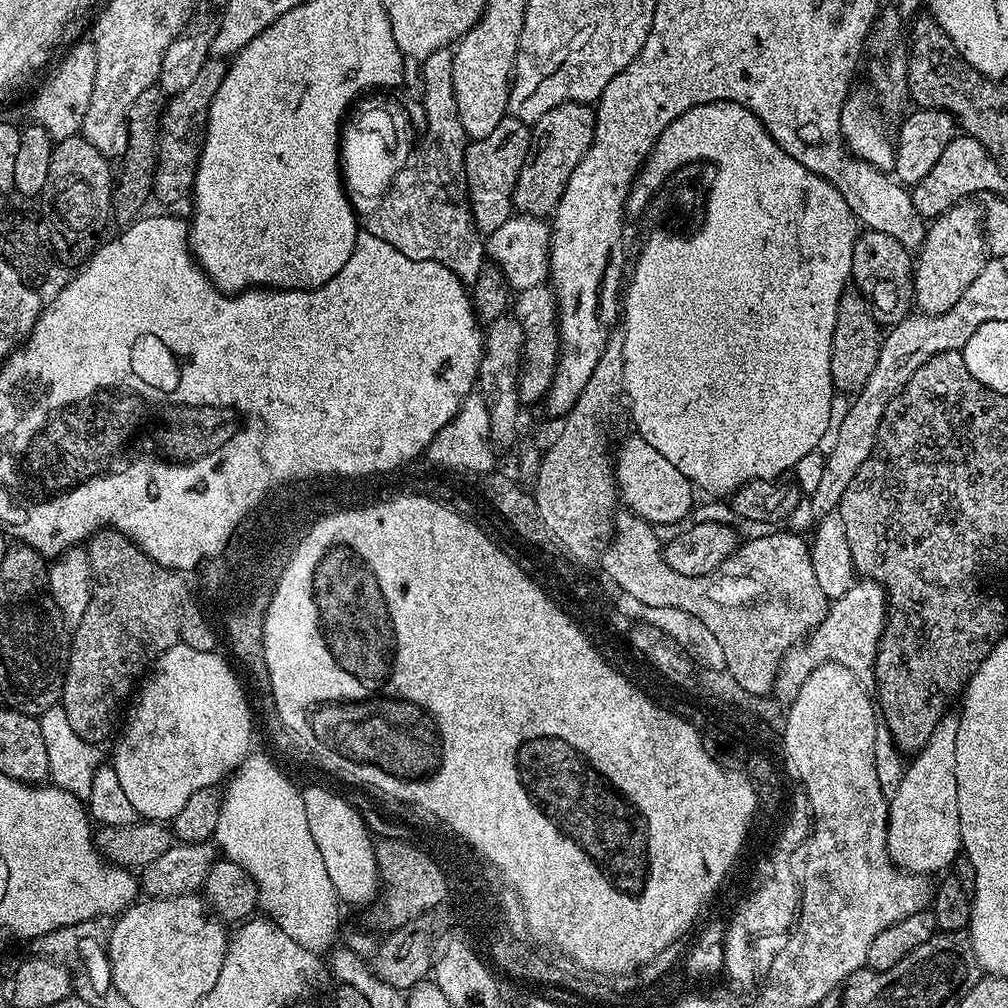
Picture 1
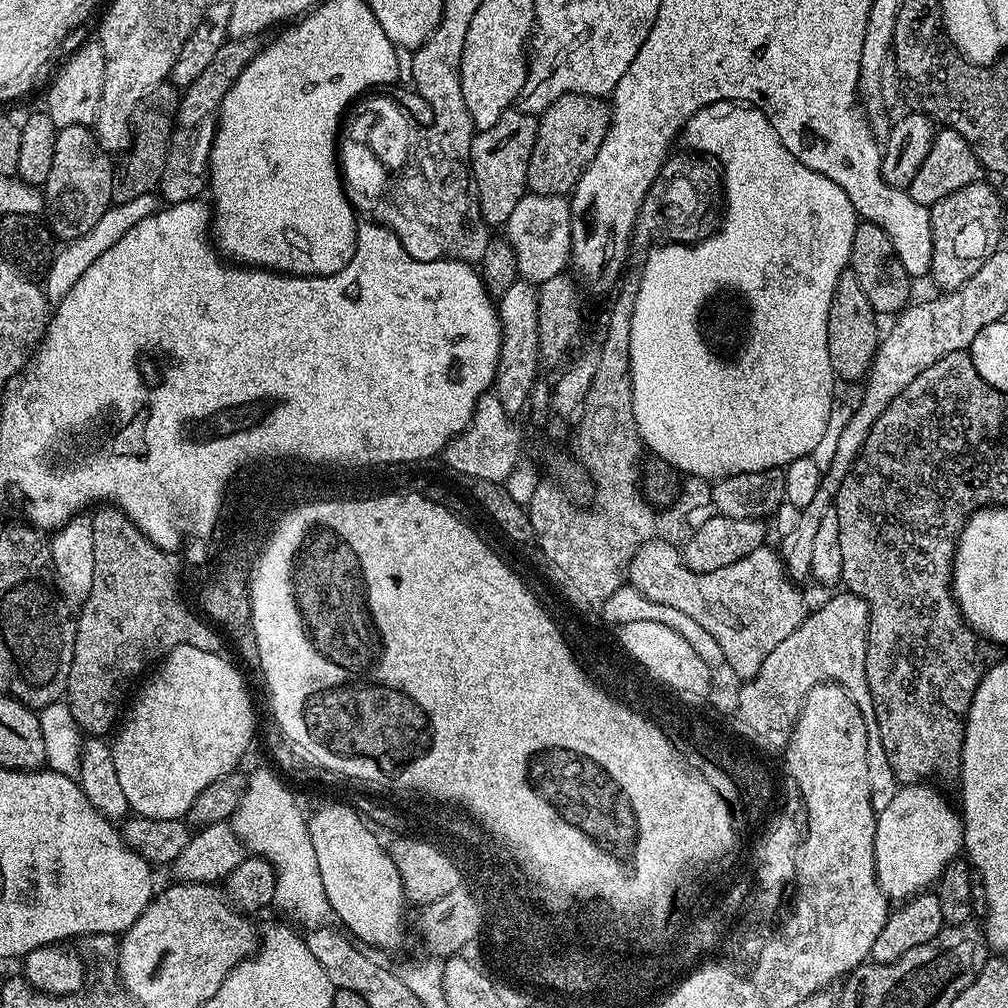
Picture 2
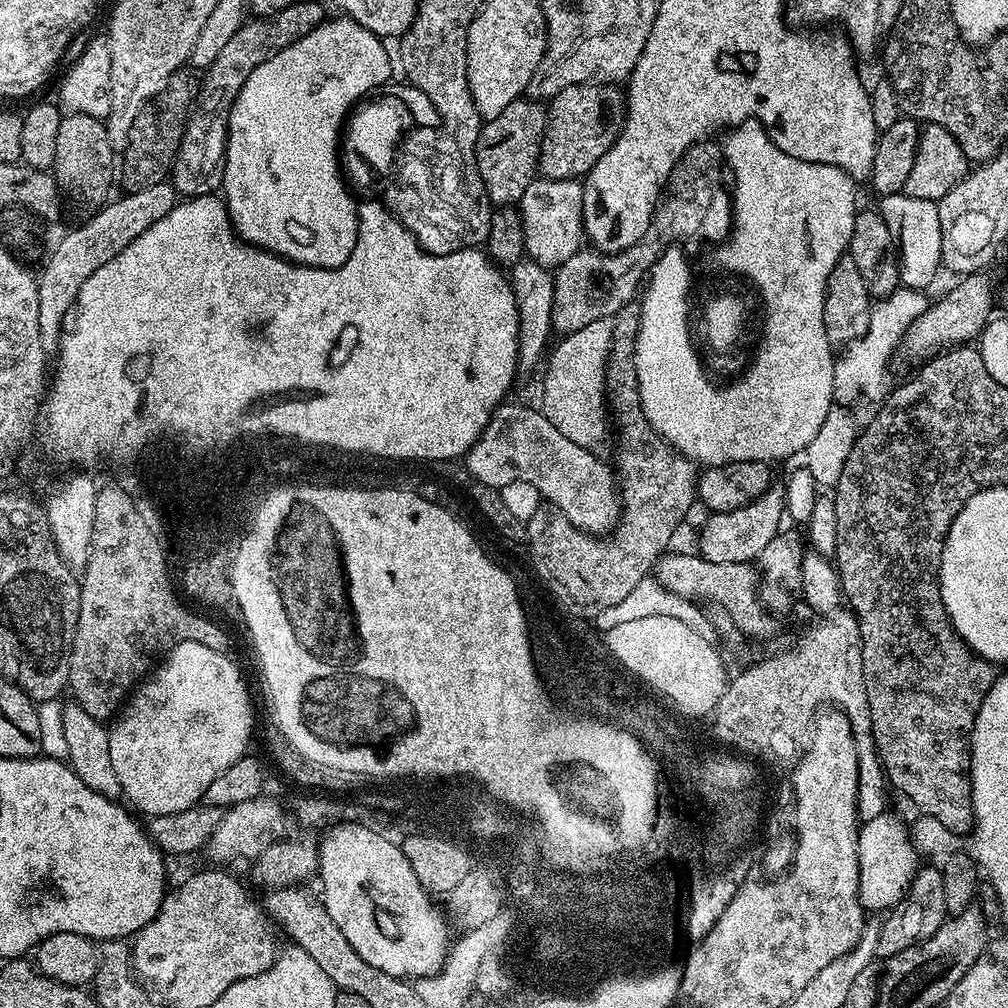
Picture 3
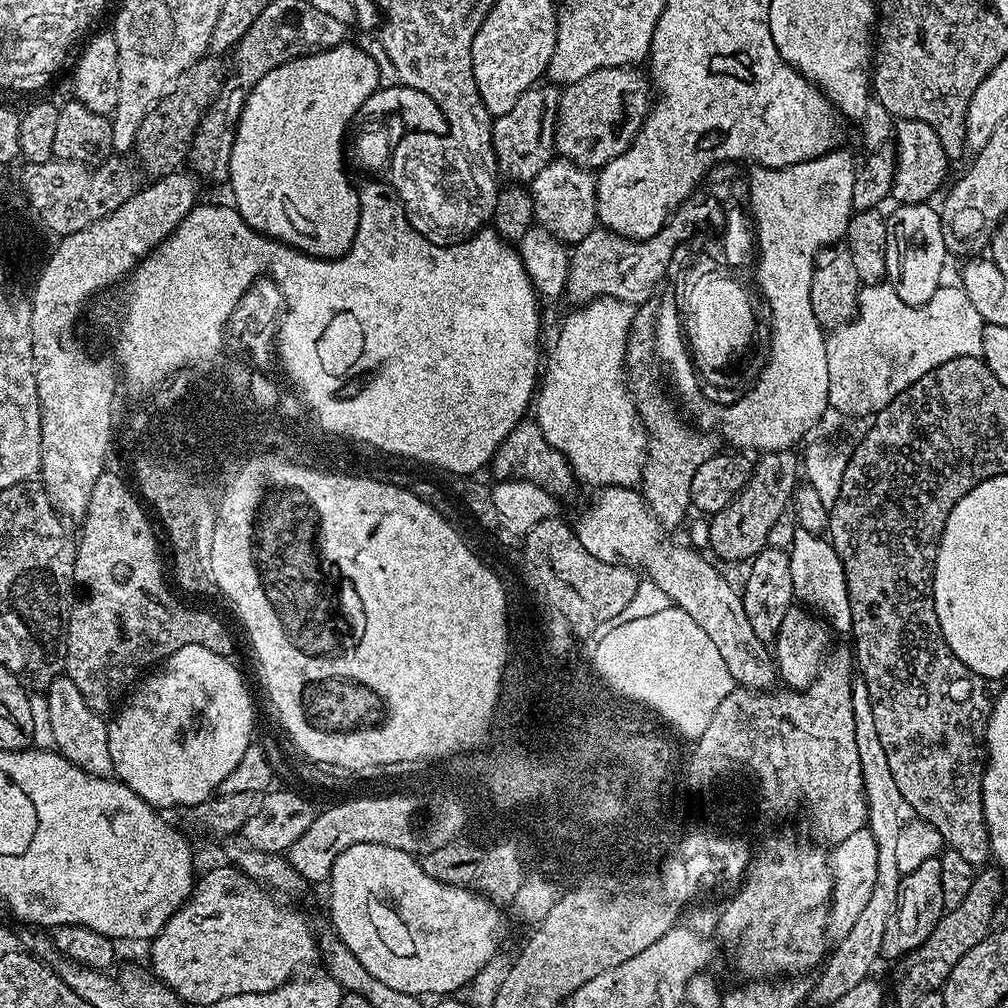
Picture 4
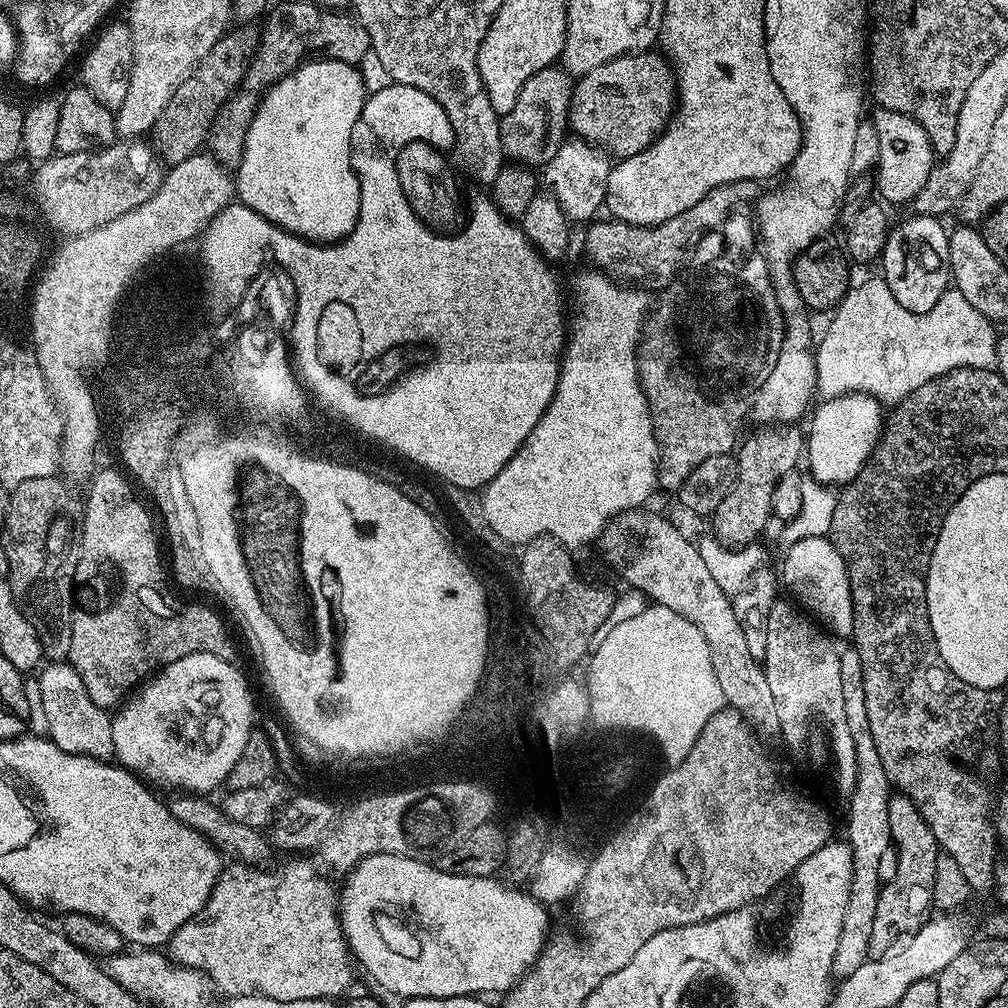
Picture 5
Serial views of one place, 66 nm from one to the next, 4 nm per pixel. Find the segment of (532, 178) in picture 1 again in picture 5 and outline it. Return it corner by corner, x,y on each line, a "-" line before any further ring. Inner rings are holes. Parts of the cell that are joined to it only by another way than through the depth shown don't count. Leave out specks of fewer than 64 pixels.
656,50
630,52
594,66
575,81
568,127
587,144
623,158
649,148
668,127
677,108
678,89
671,63

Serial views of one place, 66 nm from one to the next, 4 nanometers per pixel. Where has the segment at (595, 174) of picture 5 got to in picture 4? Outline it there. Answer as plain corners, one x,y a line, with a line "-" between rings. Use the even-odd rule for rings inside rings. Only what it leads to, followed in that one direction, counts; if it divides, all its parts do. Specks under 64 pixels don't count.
563,158
553,159
533,178
530,185
534,204
535,223
557,240
575,246
598,226
596,219
596,176
589,169
580,168

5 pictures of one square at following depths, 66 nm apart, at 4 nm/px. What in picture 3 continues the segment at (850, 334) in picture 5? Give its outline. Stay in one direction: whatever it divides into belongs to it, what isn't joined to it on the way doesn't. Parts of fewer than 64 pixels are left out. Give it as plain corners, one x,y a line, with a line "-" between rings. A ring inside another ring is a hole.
903,286
891,292
889,296
877,299
872,305
870,314
870,326
862,338
853,340
843,349
844,352
835,357
834,386
832,387
832,399
837,405
851,409
854,404
860,404
863,400
883,401
890,391
888,384
888,363
892,355
901,347
904,335
908,333
908,327
928,309
929,301
923,300
921,293
909,290

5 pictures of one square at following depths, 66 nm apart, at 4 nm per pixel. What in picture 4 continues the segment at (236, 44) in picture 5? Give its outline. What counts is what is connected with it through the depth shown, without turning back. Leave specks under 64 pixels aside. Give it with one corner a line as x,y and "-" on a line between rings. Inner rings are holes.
206,54
201,60
194,62
190,70
180,75
170,94
162,97
150,110
150,114
146,114
142,126
138,126
134,157
140,163
139,171
142,170
148,176
147,179
160,179
166,174
177,172
185,163
186,153
192,149
204,111
214,103
224,87
224,62
211,54

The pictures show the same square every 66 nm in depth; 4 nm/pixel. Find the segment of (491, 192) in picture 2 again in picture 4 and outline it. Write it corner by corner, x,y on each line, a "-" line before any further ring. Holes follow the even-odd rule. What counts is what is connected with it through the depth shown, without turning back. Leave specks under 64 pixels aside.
548,82
527,88
514,102
512,109
493,119
492,149
496,155
495,167
503,179
504,176
508,179
505,181
516,186
531,185
533,178
542,174
546,165
552,163
556,151
556,115
560,93
559,87

